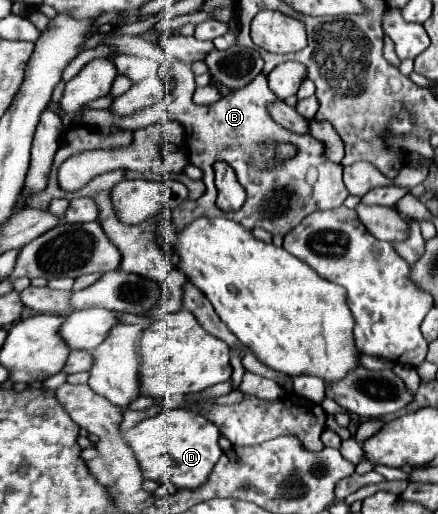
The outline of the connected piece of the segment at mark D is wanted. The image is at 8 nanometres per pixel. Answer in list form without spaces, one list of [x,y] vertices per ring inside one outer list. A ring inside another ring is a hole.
[[[166,410],[154,418],[146,418],[132,430],[124,432],[122,438],[134,450],[142,476],[146,480],[156,480],[158,484],[174,482],[176,488],[198,488],[206,482],[212,466],[222,456],[218,446],[218,428],[192,410]]]

